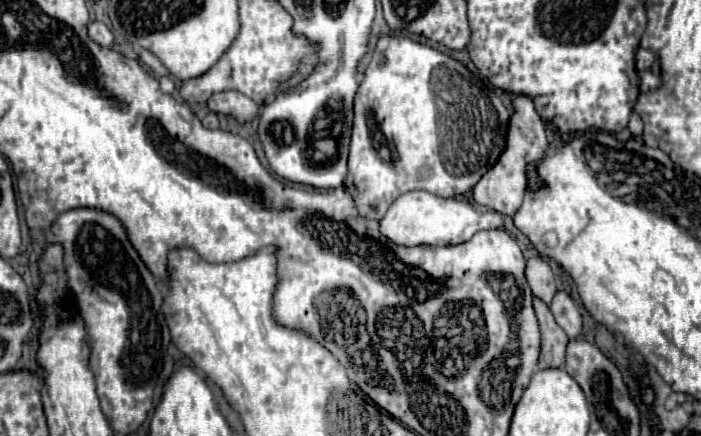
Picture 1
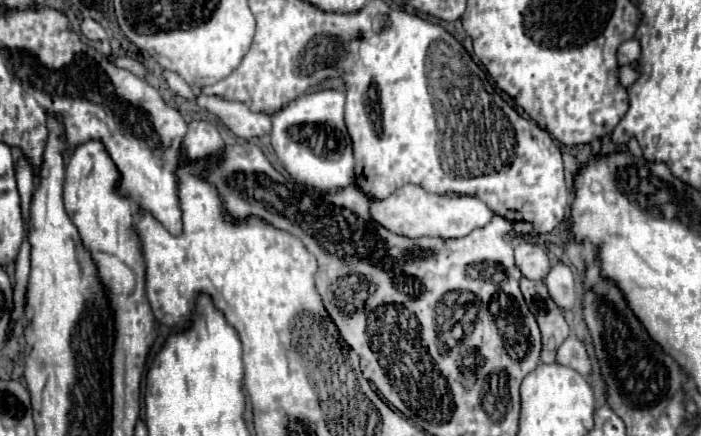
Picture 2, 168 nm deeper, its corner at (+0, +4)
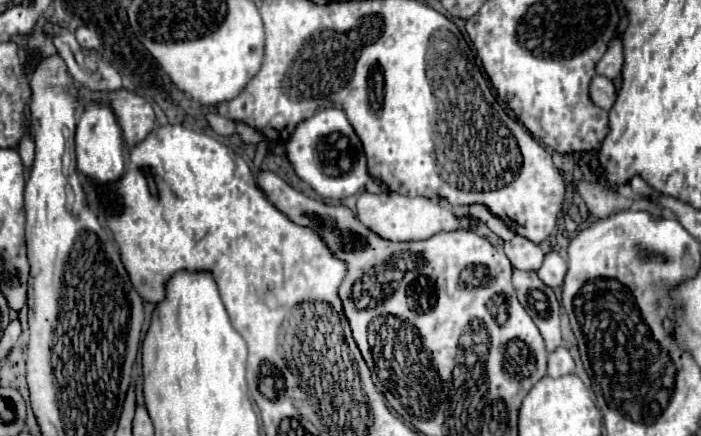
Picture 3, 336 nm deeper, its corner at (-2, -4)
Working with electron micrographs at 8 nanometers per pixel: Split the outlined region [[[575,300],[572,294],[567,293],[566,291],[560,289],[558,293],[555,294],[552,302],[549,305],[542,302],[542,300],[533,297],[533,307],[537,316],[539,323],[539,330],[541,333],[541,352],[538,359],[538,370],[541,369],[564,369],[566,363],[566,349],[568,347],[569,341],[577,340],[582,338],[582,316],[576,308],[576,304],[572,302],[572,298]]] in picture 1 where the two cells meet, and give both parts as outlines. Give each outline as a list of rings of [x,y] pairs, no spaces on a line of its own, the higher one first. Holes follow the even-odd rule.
[[[560,289],[555,294],[549,307],[552,315],[554,315],[556,324],[564,330],[569,341],[572,341],[582,338],[584,334],[582,334],[582,316],[580,316],[576,304],[572,302],[570,297],[575,300],[572,294]]]
[[[533,297],[533,307],[541,333],[541,352],[538,359],[538,370],[564,369],[569,339],[564,330],[556,324],[549,305]]]

